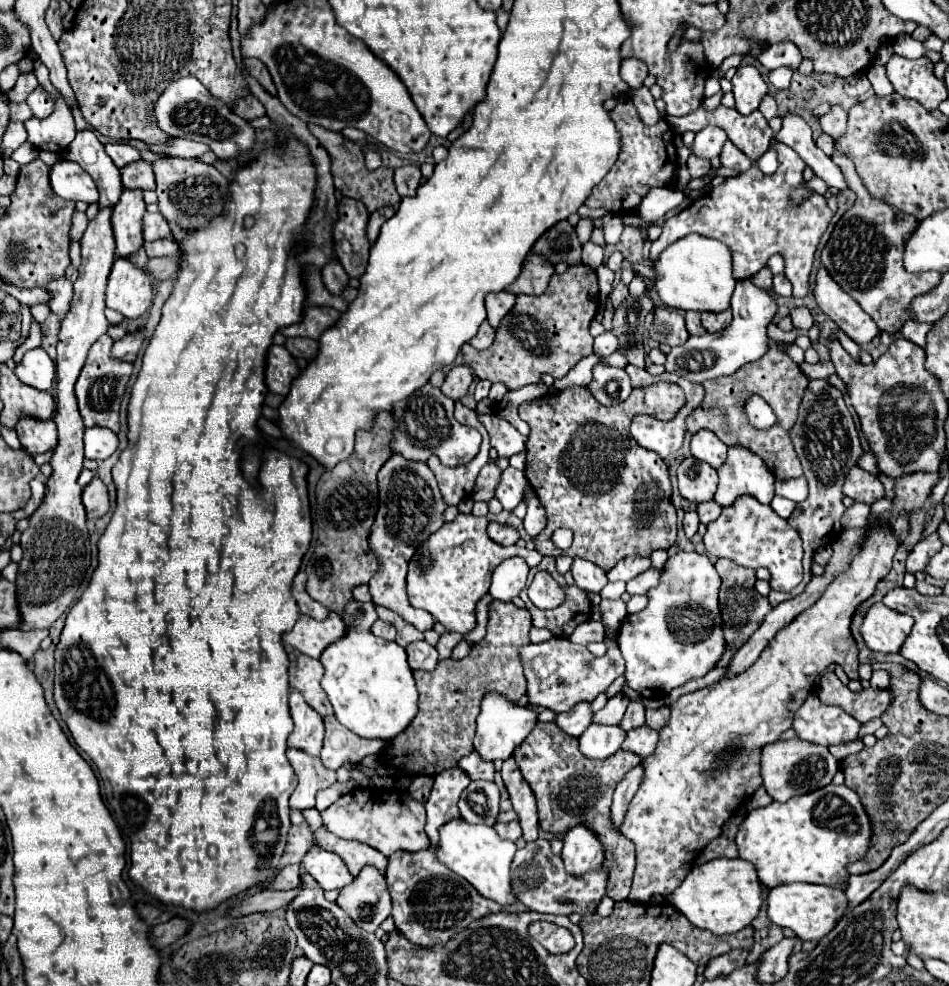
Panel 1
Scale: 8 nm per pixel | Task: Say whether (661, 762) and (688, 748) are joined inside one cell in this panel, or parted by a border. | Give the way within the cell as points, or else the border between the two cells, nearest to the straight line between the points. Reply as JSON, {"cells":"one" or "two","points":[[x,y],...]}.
{"cells":"one","points":[[674,755]]}

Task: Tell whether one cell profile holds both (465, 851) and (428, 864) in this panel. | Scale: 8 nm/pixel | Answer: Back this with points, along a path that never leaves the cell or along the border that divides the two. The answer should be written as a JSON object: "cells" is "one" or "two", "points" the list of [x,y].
{"cells":"two","points":[[432,848],[437,860],[441,864],[450,868],[455,874],[465,878],[481,896],[493,899],[495,902],[498,902],[498,905],[510,905]]}

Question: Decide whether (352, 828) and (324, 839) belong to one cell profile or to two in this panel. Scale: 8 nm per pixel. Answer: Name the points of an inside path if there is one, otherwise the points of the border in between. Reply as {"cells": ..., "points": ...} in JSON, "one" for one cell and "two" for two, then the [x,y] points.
{"cells":"two","points":[[323,825],[326,826],[326,829],[330,830],[330,833],[335,834],[339,838],[363,842],[363,844],[372,846],[388,857]]}

